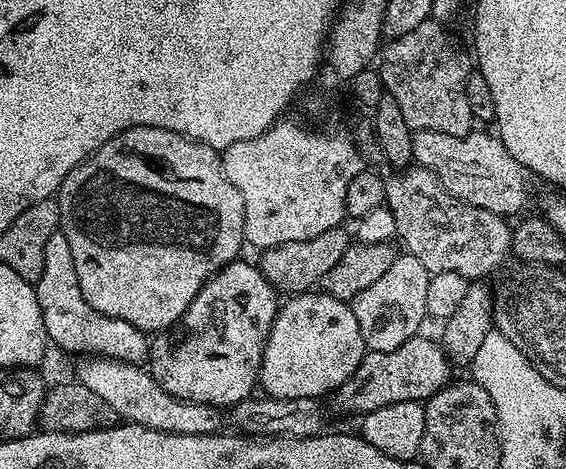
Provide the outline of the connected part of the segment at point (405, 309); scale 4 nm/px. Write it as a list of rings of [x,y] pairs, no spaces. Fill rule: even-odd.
[[[402,253],[375,283],[353,299],[356,325],[360,325],[360,337],[364,337],[367,351],[388,353],[423,330],[422,322],[428,319],[426,305],[430,277],[430,271],[424,269],[416,257]]]

